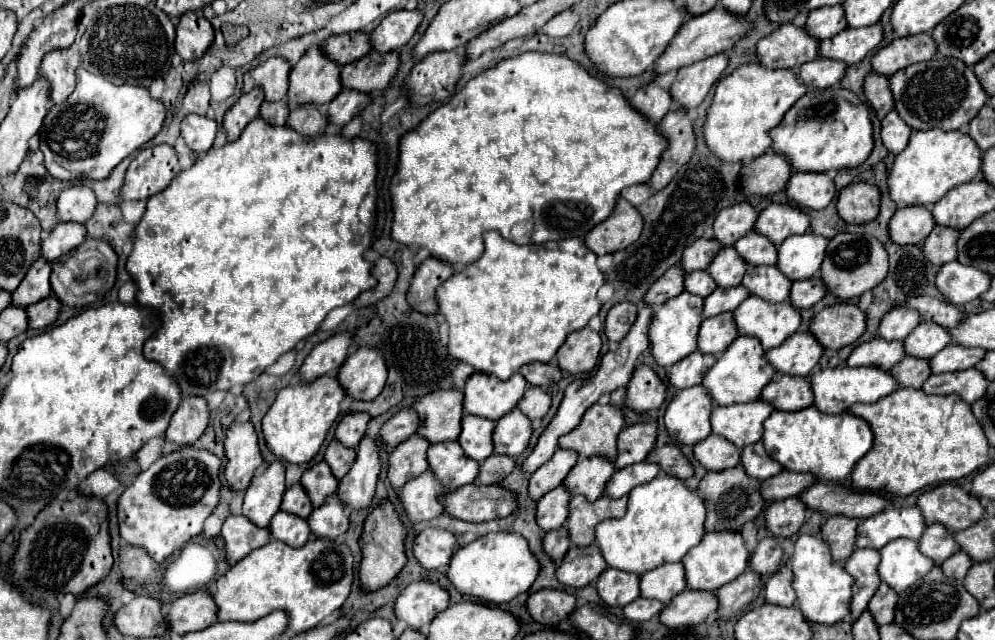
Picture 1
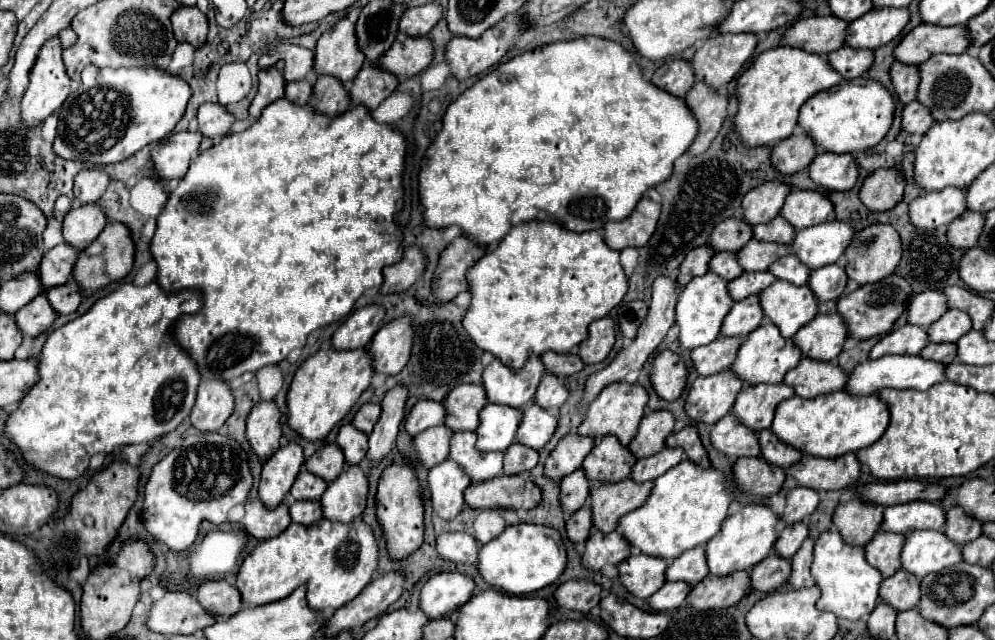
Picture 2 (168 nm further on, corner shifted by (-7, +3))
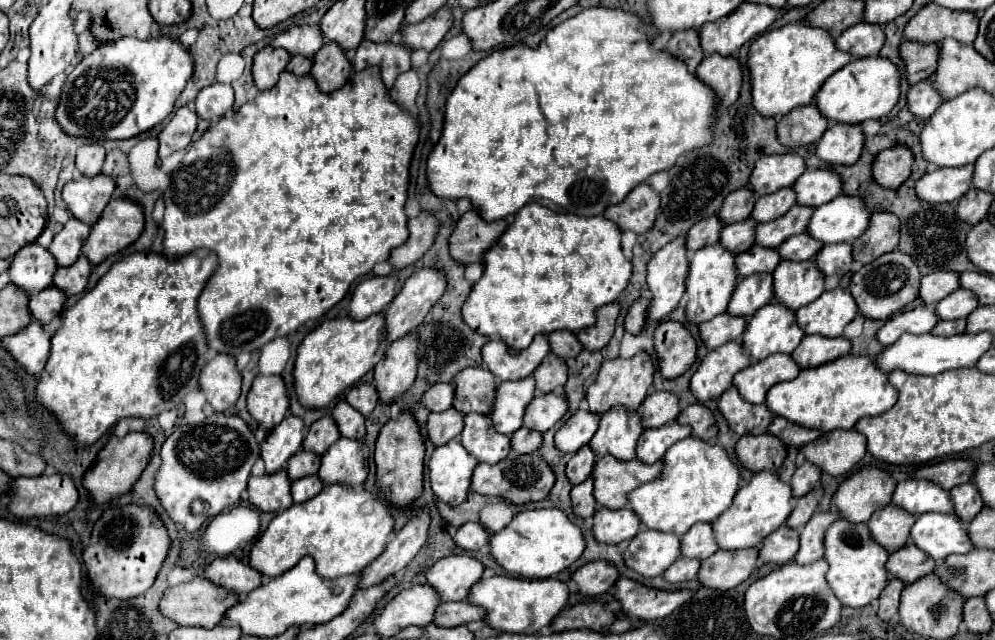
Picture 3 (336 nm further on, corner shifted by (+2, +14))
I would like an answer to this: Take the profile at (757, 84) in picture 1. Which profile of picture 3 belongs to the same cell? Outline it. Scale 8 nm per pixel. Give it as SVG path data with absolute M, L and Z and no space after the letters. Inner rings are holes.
M795 22L769 30L755 38L749 48L747 68L751 82L751 104L765 118L787 116L793 108L811 104L821 84L851 60L853 56L837 50L831 34L823 28L811 28L805 22Z

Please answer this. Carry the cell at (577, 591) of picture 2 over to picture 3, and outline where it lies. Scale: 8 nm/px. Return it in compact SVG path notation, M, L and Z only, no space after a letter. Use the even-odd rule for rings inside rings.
M589 562L571 574L571 582L579 586L579 594L583 596L605 594L615 584L617 578L619 574L615 566L609 562Z

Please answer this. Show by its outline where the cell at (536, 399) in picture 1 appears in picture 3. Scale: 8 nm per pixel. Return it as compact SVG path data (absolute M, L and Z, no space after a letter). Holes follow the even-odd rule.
M547 354L543 362L537 366L537 370L533 372L533 378L535 378L537 394L555 392L567 382L567 366L563 358L555 354Z

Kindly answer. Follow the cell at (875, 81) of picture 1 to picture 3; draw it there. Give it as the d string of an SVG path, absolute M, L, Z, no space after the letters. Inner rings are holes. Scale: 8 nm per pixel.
M903 40L899 46L901 60L905 62L905 74L909 86L925 80L937 68L937 44L917 44Z

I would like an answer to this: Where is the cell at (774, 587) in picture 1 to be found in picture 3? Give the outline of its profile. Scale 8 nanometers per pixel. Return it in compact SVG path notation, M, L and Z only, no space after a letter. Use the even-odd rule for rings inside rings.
M815 512L813 518L801 528L801 538L799 538L799 552L795 554L793 562L799 566L807 566L819 558L823 558L823 546L821 546L821 536L825 534L829 522L837 520L837 512Z

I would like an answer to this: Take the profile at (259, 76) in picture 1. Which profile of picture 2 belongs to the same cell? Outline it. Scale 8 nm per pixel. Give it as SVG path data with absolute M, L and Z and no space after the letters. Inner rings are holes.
M276 45L270 51L266 51L260 59L258 65L260 69L272 67L274 63L278 63L280 59L286 61L286 69L284 69L284 79L290 81L298 81L298 79L306 79L312 71L314 71L314 51L300 47L300 45Z

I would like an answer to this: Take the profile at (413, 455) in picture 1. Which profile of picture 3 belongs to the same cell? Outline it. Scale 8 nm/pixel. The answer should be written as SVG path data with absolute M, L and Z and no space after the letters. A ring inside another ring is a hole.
M449 408L441 414L431 412L427 418L427 436L435 446L447 444L455 436L459 436L461 422L463 422L463 414L453 408Z

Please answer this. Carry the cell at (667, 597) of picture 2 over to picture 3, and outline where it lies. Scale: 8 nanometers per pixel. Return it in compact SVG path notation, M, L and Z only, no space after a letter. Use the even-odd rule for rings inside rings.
M677 558L663 574L663 578L671 584L677 584L677 582L685 582L685 580L693 580L697 576L697 570L699 570L701 562L697 560L691 560L691 558Z

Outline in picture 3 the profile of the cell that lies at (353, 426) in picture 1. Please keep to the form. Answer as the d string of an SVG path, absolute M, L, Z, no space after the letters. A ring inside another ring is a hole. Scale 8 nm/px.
M359 384L359 386L353 386L347 394L345 394L345 400L357 410L361 412L365 418L373 412L373 408L377 406L377 390L373 390L373 384Z

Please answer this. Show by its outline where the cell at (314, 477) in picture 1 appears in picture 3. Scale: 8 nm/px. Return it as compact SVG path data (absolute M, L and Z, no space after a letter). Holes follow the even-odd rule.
M325 416L325 418L321 418L321 420L317 420L317 422L311 424L311 428L309 428L309 432L307 432L305 440L303 440L303 450L321 456L321 454L327 452L339 438L341 438L341 436L339 436L339 430L337 430L333 418L331 418L331 416Z

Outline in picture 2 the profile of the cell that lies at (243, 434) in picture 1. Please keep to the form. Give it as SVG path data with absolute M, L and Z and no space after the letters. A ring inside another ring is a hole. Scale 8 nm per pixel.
M260 401L252 407L246 423L246 435L260 459L268 459L278 447L282 437L282 411L274 401Z

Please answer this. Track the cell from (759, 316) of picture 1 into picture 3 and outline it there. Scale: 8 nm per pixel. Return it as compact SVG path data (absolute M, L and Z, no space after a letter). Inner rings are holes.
M781 260L773 270L773 292L779 304L791 312L797 312L801 306L811 304L823 294L823 276L815 268L813 260Z

